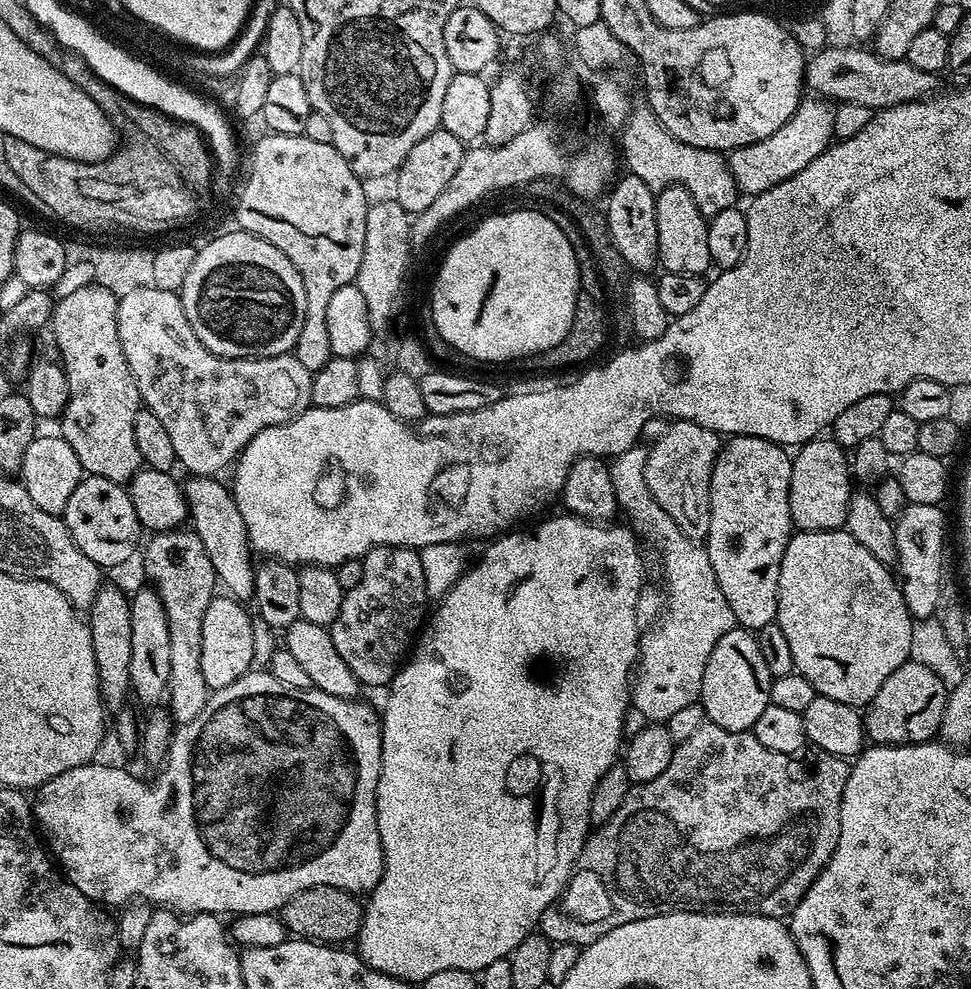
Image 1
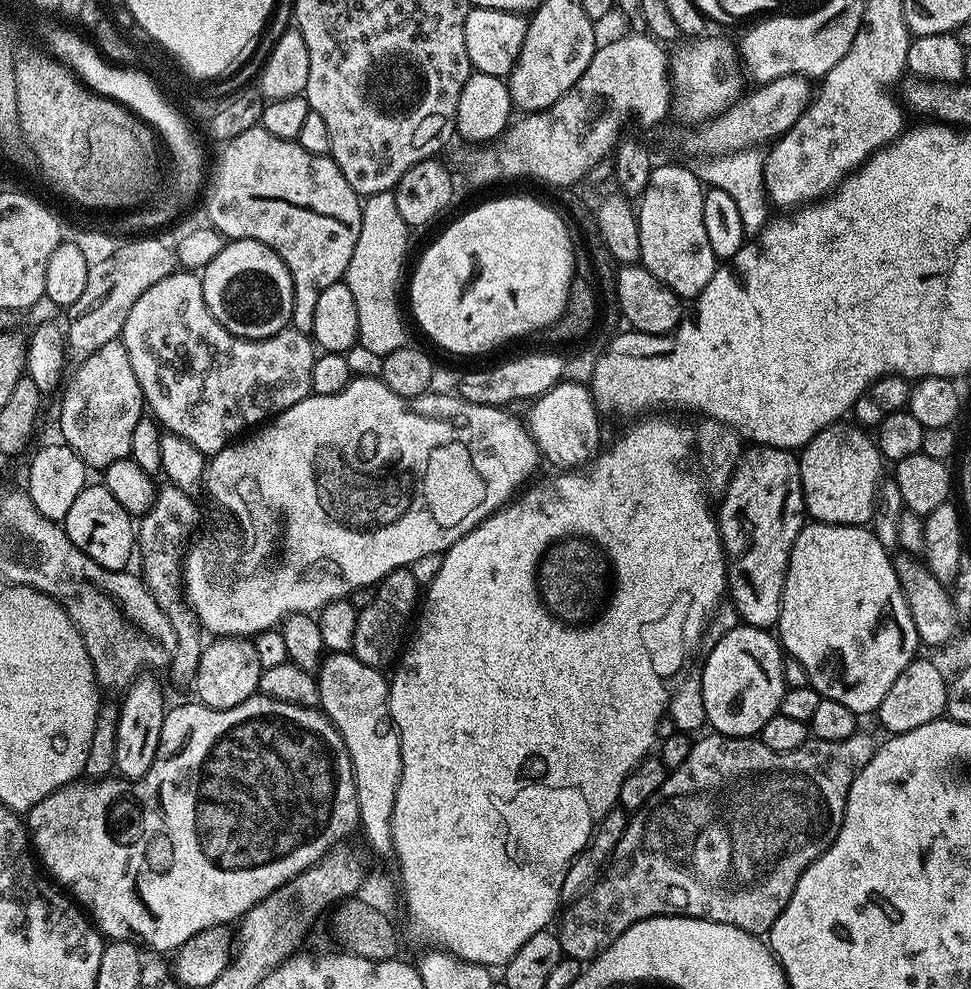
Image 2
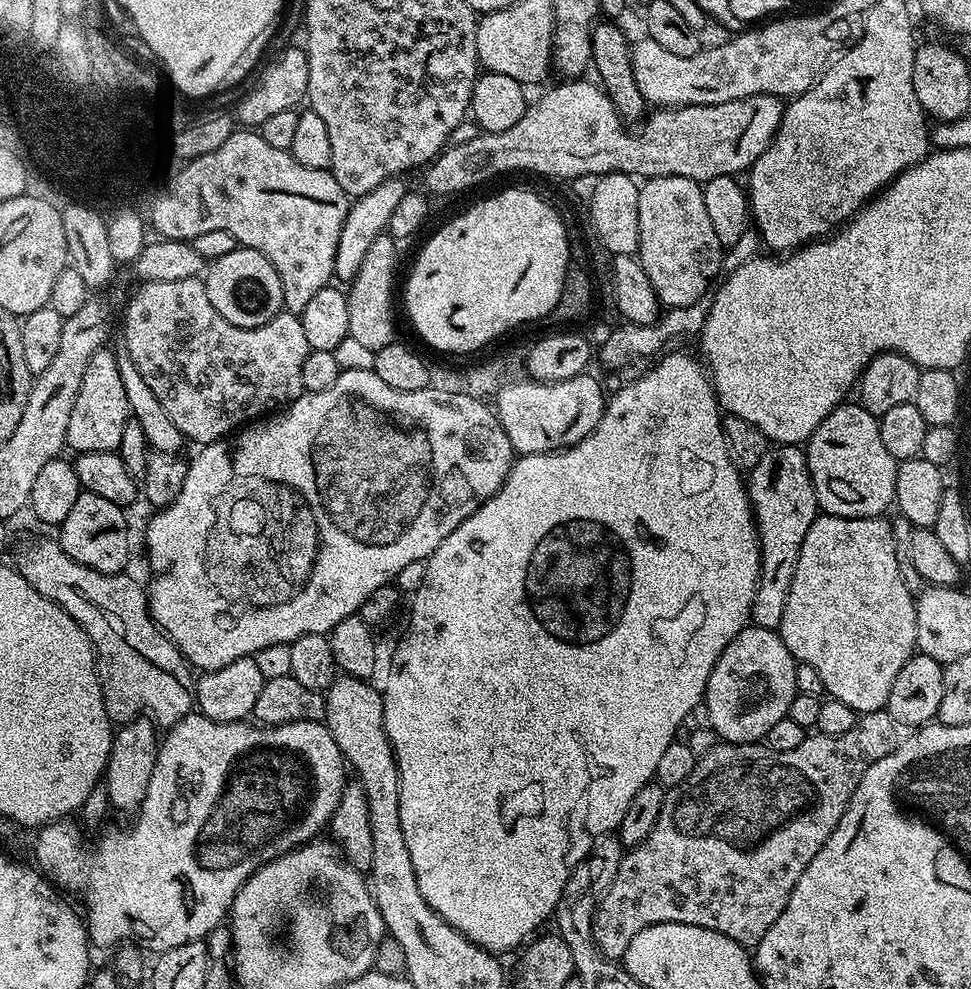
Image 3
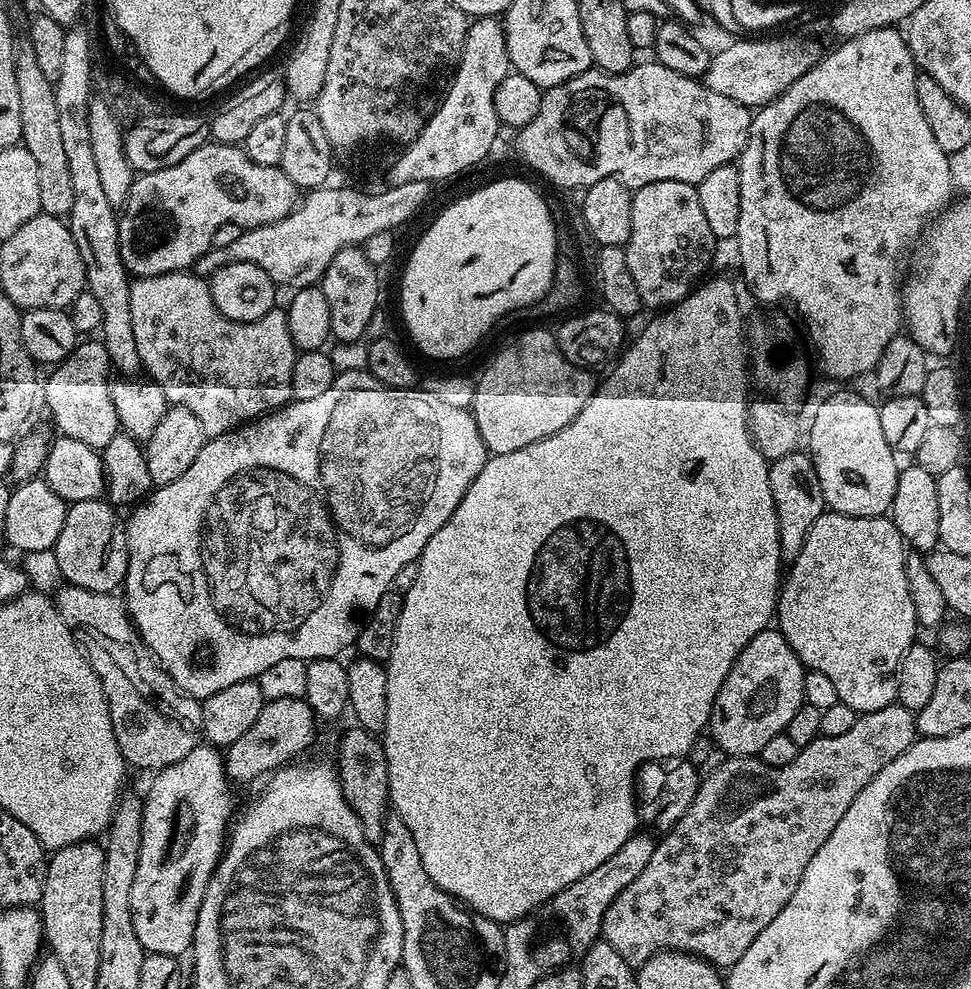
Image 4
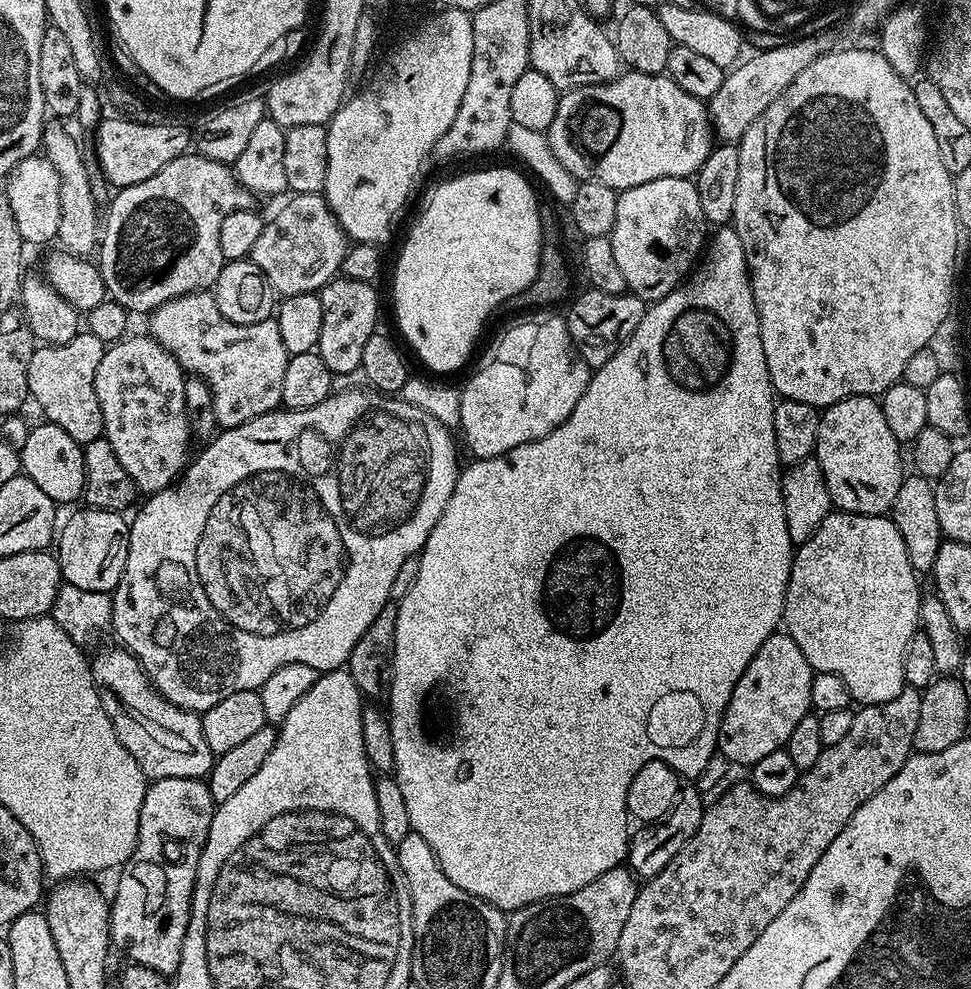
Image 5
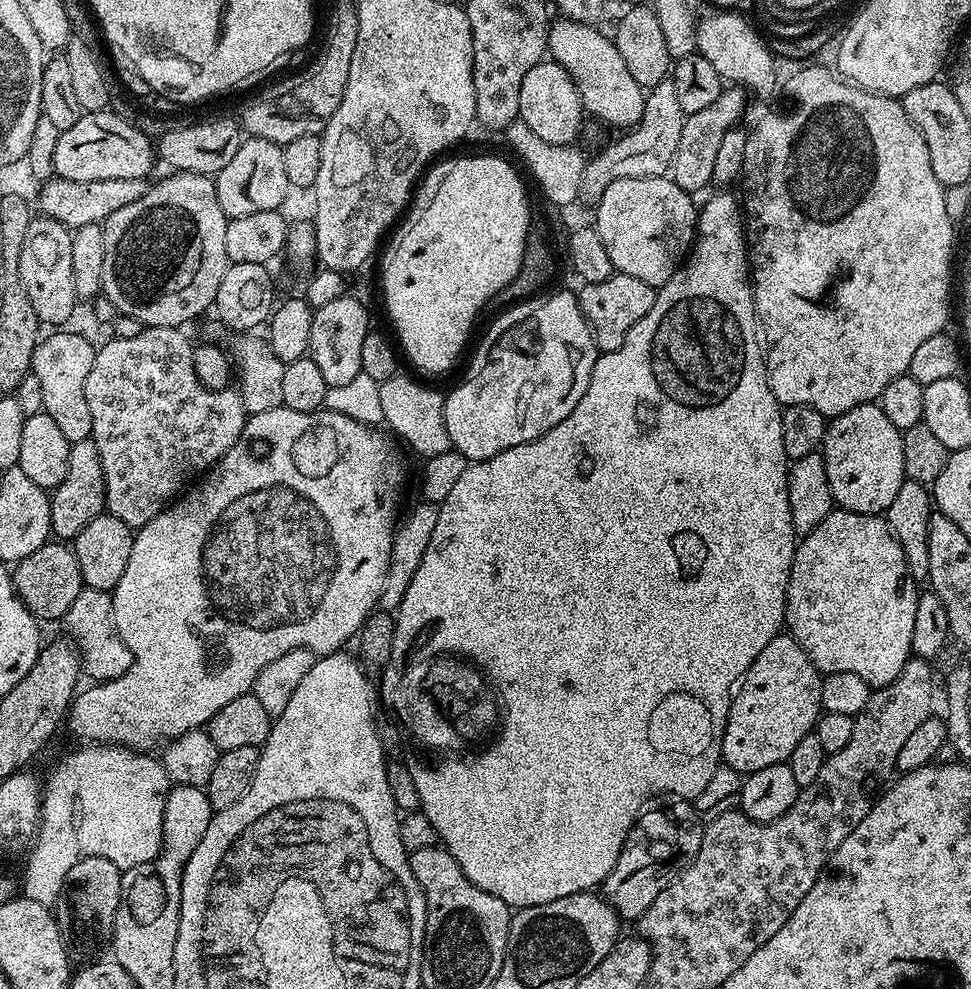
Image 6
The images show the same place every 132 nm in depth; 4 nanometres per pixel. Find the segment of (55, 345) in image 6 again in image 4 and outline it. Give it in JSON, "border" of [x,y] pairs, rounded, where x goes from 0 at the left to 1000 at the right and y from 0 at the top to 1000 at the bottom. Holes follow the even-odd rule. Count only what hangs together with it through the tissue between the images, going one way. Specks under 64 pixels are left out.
{"border":[[[102,343],[79,347],[73,358],[57,369],[43,388],[43,402],[49,406],[54,423],[58,427],[58,437],[68,443],[80,443],[89,451],[106,455],[109,447],[125,436],[124,424],[117,415],[113,379],[116,375],[115,364],[109,350]]]}

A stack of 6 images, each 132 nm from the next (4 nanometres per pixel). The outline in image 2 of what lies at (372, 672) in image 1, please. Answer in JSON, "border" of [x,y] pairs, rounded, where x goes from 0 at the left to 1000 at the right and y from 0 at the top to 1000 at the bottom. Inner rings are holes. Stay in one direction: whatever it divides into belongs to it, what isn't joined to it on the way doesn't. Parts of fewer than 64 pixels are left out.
{"border":[[[423,573],[407,574],[398,580],[390,590],[386,592],[386,597],[387,600],[381,608],[381,613],[369,618],[368,633],[365,635],[360,658],[364,663],[377,669],[377,673],[395,677],[399,676],[400,670],[403,672],[413,662],[412,646],[415,645],[420,630],[422,630],[422,635],[429,622],[430,608],[435,603],[435,590],[434,587],[428,586]]]}

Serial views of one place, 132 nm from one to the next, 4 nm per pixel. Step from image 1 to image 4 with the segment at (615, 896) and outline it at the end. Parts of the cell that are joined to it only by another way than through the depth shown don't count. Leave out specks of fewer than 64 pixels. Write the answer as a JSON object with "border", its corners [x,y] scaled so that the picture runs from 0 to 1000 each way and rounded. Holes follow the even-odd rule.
{"border":[[[920,710],[908,714],[908,718],[883,723],[871,742],[844,743],[809,775],[794,777],[779,764],[743,767],[743,772],[722,788],[719,803],[700,830],[679,846],[661,884],[624,920],[621,953],[632,957],[640,969],[648,973],[662,973],[681,961],[712,961],[731,975],[759,975],[772,952],[805,924],[814,904],[822,900],[834,868],[859,843],[859,835],[867,831],[875,811],[908,775],[921,770],[944,746],[942,723],[933,714]]]}

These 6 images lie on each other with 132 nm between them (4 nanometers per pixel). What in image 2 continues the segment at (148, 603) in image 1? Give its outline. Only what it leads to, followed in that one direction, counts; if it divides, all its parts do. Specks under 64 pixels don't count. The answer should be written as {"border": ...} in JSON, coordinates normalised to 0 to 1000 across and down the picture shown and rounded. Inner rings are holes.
{"border":[[[152,680],[144,681],[132,693],[123,709],[124,729],[122,730],[122,758],[118,780],[129,789],[144,789],[159,770],[167,746],[167,730],[171,719],[169,696]]]}

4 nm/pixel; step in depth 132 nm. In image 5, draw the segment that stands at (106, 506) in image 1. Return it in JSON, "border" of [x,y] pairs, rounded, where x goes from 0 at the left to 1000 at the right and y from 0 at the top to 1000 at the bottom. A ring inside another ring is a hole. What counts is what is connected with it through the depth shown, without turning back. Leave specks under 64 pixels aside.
{"border":[[[83,513],[83,518],[78,518],[70,527],[65,527],[60,538],[60,550],[62,546],[62,567],[65,589],[75,590],[81,596],[110,599],[112,601],[119,598],[124,590],[126,580],[130,576],[130,560],[132,559],[132,531],[131,525],[123,518],[110,518],[104,514]]]}

